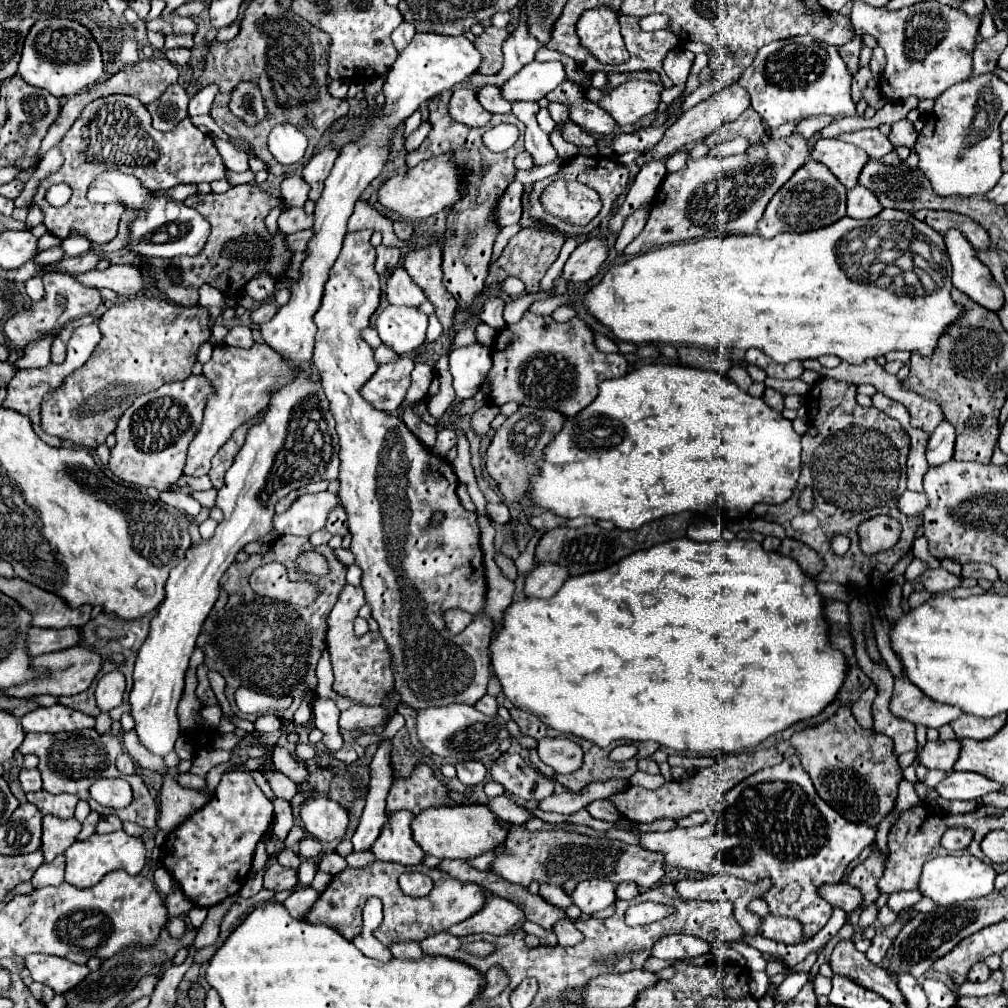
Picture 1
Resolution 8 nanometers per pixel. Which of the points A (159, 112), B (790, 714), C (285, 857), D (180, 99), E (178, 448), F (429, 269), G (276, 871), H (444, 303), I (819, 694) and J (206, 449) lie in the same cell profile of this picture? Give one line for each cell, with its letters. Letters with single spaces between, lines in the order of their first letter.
A D
B I
C
E
F H
G
J

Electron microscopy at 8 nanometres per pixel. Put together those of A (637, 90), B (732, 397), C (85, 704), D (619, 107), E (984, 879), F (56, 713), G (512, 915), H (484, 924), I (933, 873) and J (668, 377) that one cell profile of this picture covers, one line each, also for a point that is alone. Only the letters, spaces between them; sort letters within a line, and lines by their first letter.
A D
B J
C
E I
F
G H

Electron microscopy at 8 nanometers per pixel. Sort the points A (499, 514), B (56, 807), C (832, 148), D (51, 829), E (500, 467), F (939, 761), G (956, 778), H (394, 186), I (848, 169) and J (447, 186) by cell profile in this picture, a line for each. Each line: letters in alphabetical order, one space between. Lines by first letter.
A
B
C I
D
E
F
G
H J

